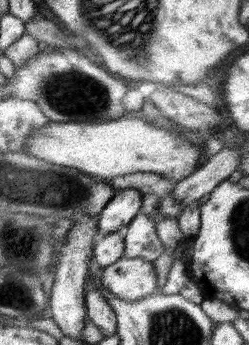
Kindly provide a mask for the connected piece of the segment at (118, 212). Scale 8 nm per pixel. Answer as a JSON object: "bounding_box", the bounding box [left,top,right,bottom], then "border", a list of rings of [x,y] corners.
{"bounding_box":[94,189,142,245],"border":[[[126,189],[121,194],[116,194],[107,206],[100,212],[97,221],[98,231],[94,235],[94,245],[106,234],[112,234],[120,230],[140,212],[142,203],[142,191],[137,189]]]}

